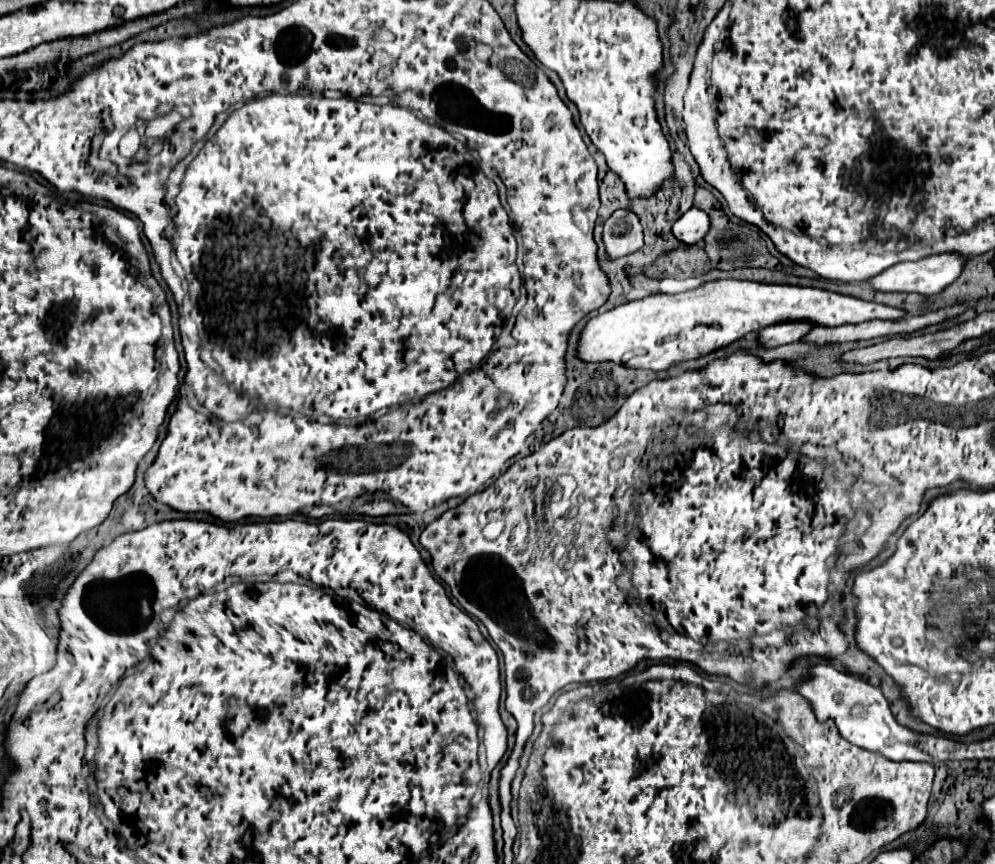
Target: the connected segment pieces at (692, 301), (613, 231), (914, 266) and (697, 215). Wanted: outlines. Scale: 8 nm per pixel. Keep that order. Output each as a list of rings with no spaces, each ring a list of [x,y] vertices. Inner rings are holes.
[[[717,280],[705,282],[703,286],[681,294],[651,294],[641,300],[631,300],[621,304],[617,310],[591,318],[581,332],[579,358],[585,362],[621,362],[625,352],[641,348],[643,354],[627,360],[627,366],[659,372],[673,364],[693,360],[727,346],[749,332],[785,320],[809,320],[817,326],[841,326],[875,318],[899,320],[903,316],[903,310],[819,288],[761,284],[749,280]]]
[[[627,208],[615,210],[611,218],[605,222],[603,240],[607,246],[609,258],[625,256],[643,246],[643,228],[639,224],[637,214]]]
[[[959,252],[933,254],[933,256],[925,256],[921,260],[915,260],[915,262],[899,262],[895,266],[883,270],[875,278],[871,278],[869,284],[881,292],[915,292],[915,294],[923,294],[923,296],[933,296],[933,294],[943,292],[949,284],[953,284],[961,276],[965,264],[967,264],[967,258],[961,256]]]
[[[691,208],[673,224],[673,234],[681,242],[699,244],[709,232],[709,226],[709,216],[701,208]]]

